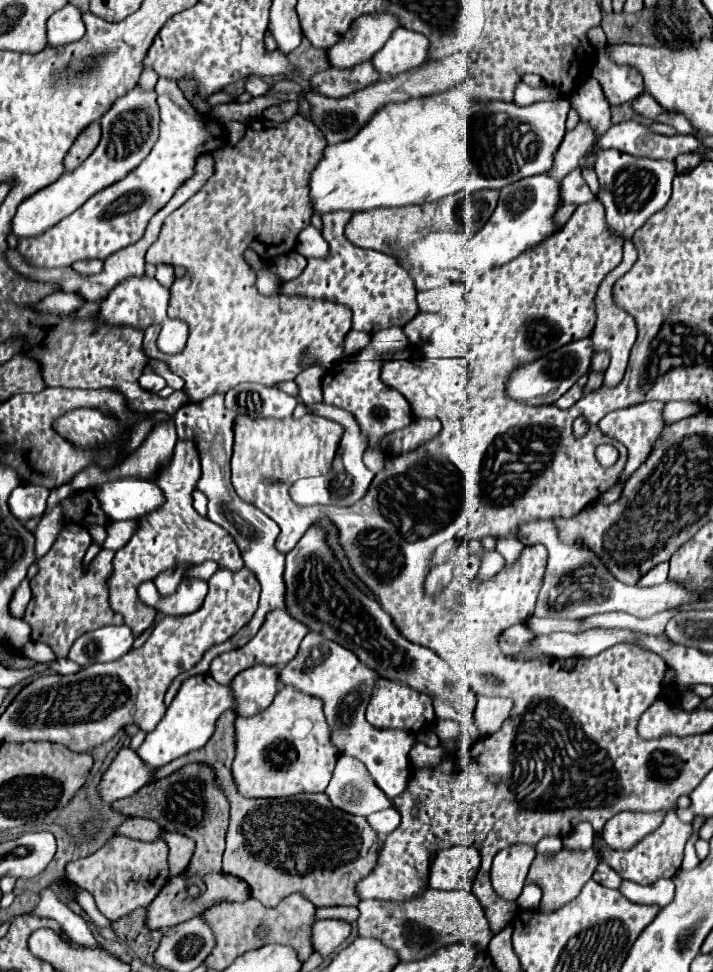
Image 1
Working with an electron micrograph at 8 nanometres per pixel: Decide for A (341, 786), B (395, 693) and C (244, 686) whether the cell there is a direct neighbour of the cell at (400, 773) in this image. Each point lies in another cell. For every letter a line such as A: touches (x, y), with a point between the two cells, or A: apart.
A: touches (369, 773)
B: touches (378, 727)
C: touches (280, 676)

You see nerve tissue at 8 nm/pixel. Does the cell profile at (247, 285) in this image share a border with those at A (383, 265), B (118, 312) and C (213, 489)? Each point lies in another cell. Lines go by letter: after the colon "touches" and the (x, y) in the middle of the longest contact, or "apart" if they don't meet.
A: touches (324, 299)
B: touches (168, 301)
C: touches (206, 397)

